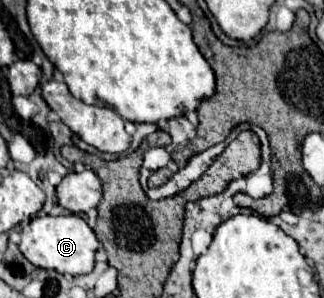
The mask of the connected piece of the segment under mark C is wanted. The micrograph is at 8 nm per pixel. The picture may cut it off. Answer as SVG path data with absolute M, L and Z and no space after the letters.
M39 215L21 229L21 253L41 269L53 269L63 275L91 273L99 241L93 229L79 215Z

